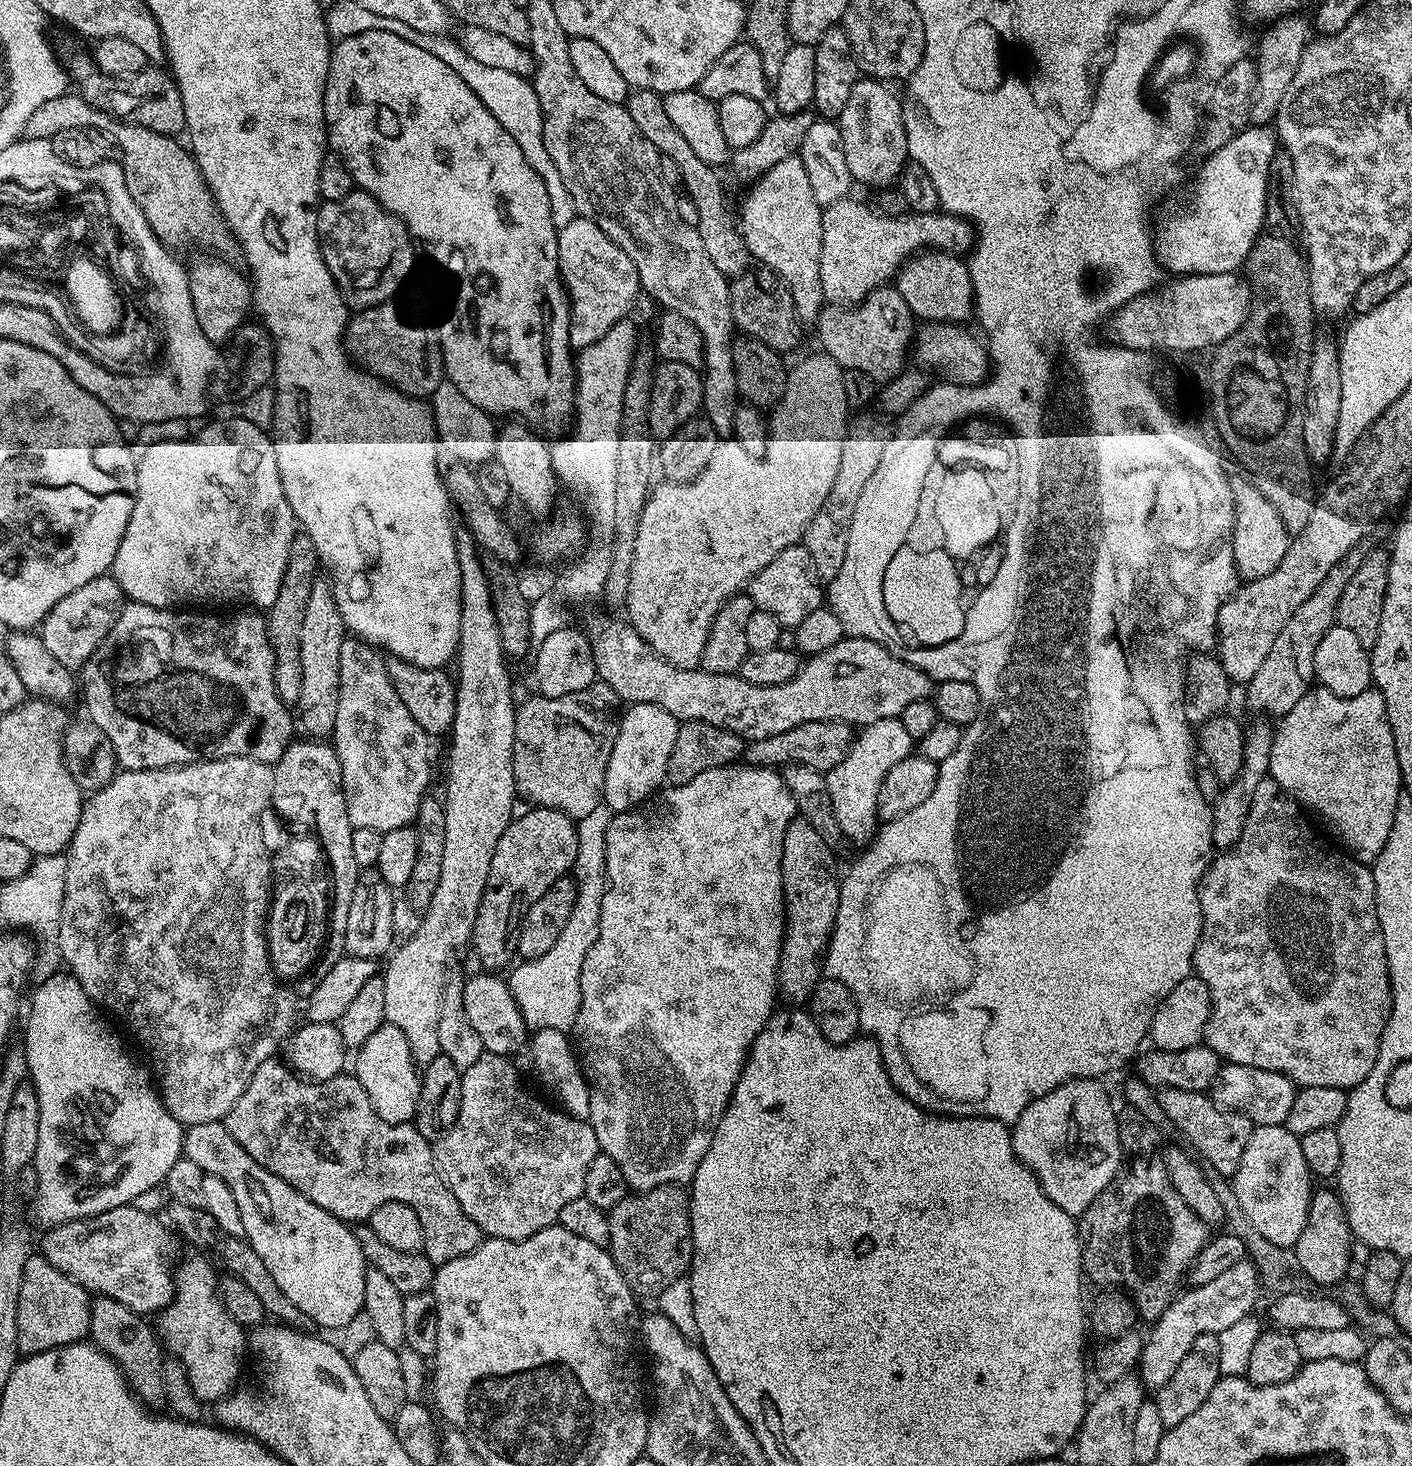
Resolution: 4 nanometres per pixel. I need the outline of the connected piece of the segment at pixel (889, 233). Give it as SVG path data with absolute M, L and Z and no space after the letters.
M845 198L822 211L822 294L832 306L855 306L876 288L895 281L897 272L921 250L964 254L973 247L974 228L962 216L939 211L883 216L868 207L863 199Z

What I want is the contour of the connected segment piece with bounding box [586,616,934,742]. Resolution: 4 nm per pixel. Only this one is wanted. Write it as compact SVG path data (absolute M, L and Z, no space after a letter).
M600 616L592 625L587 626L586 632L592 642L599 683L610 686L610 690L614 690L614 694L625 705L662 706L662 710L666 710L666 714L670 714L675 720L706 722L710 726L730 730L745 742L770 738L773 734L786 734L786 730L794 730L794 726L802 726L802 722L840 720L843 724L863 726L882 718L899 718L906 706L927 700L934 692L933 677L906 662L904 657L895 656L878 642L861 636L848 636L830 646L830 650L822 650L822 654L807 657L794 678L790 678L790 682L782 682L782 686L750 686L750 682L746 682L738 674L710 674L703 667L674 666L669 660L662 659L642 638L642 634L638 634L638 630L634 630L624 618L615 620L612 616Z

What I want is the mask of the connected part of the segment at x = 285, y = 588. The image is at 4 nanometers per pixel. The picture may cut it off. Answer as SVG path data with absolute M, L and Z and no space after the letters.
M297 534L294 542L290 542L290 558L286 558L286 574L282 574L278 598L274 598L266 612L268 637L276 659L274 686L281 702L289 706L295 706L302 694L302 617L306 615L310 590L314 590L314 582L318 579L319 572L316 571L321 571L321 568L320 555L314 542L310 542L306 535Z

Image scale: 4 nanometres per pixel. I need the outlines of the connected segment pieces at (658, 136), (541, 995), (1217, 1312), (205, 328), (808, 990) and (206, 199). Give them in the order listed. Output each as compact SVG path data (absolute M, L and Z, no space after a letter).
M636 90L629 95L626 107L630 118L634 118L634 126L638 126L638 134L650 142L660 152L661 156L674 158L678 170L682 170L682 192L694 207L698 209L698 234L702 238L702 246L706 246L706 254L710 254L710 262L718 266L718 270L724 276L735 278L748 271L753 263L750 250L746 246L744 237L741 236L737 221L734 219L734 212L728 209L728 196L724 193L724 180L719 176L717 169L711 164L702 162L698 154L678 134L674 122L670 122L669 115L664 109L664 102L661 93Z
M601 802L594 806L594 810L590 810L590 814L586 814L586 818L576 821L578 858L574 858L570 873L576 881L576 897L574 910L570 910L570 922L566 922L561 936L555 940L554 947L547 954L542 954L542 958L517 963L507 973L508 988L514 994L529 1029L549 1028L571 1033L576 1027L582 998L582 962L600 933L602 898L608 889L606 830L610 830L613 815L612 809Z
M1251 1262L1238 1266L1230 1266L1214 1282L1206 1282L1206 1286L1195 1286L1191 1290L1181 1291L1167 1308L1160 1319L1151 1325L1152 1333L1146 1336L1144 1348L1140 1352L1138 1375L1145 1389L1160 1388L1178 1370L1178 1362L1186 1358L1186 1350L1194 1346L1194 1338L1207 1332L1221 1332L1226 1326L1238 1322L1238 1318L1249 1315L1253 1311L1256 1299L1262 1295L1262 1287L1256 1267Z
M208 259L212 260L200 260L188 272L190 298L194 302L194 314L198 318L198 326L202 326L202 334L206 334L210 343L220 346L223 340L231 341L241 324L249 319L252 285L247 275L242 276L238 269L228 265L227 259Z
M794 818L782 838L782 886L784 887L784 945L780 948L780 975L778 992L781 997L789 1000L789 1005L803 1005L810 998L816 983L822 978L824 953L828 950L828 942L832 938L832 927L836 925L836 911L840 901L841 877L836 876L836 860L834 849L822 842L822 834L810 826L802 818Z
M65 94L42 102L42 106L38 106L38 110L34 110L34 114L28 119L26 132L31 139L46 140L58 130L79 128L97 128L100 132L108 128L109 134L116 139L117 146L128 155L126 171L130 192L156 229L156 237L167 248L209 248L212 251L209 253L219 254L224 258L231 257L231 252L237 251L236 237L224 221L198 162L181 141L181 145L179 144L176 136L146 130L146 126L114 122L113 117L100 108L90 106L90 102L83 100L79 94Z

